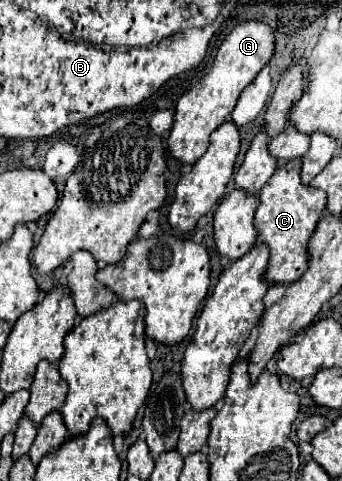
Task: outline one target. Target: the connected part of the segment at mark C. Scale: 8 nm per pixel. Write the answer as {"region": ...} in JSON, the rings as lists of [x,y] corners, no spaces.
{"region":[[[300,157],[296,161],[286,161],[276,169],[270,181],[260,191],[260,205],[256,209],[254,227],[258,239],[270,247],[268,261],[268,281],[270,283],[292,283],[308,269],[308,241],[316,231],[316,225],[324,213],[326,197],[322,189],[304,185],[300,181]]]}

